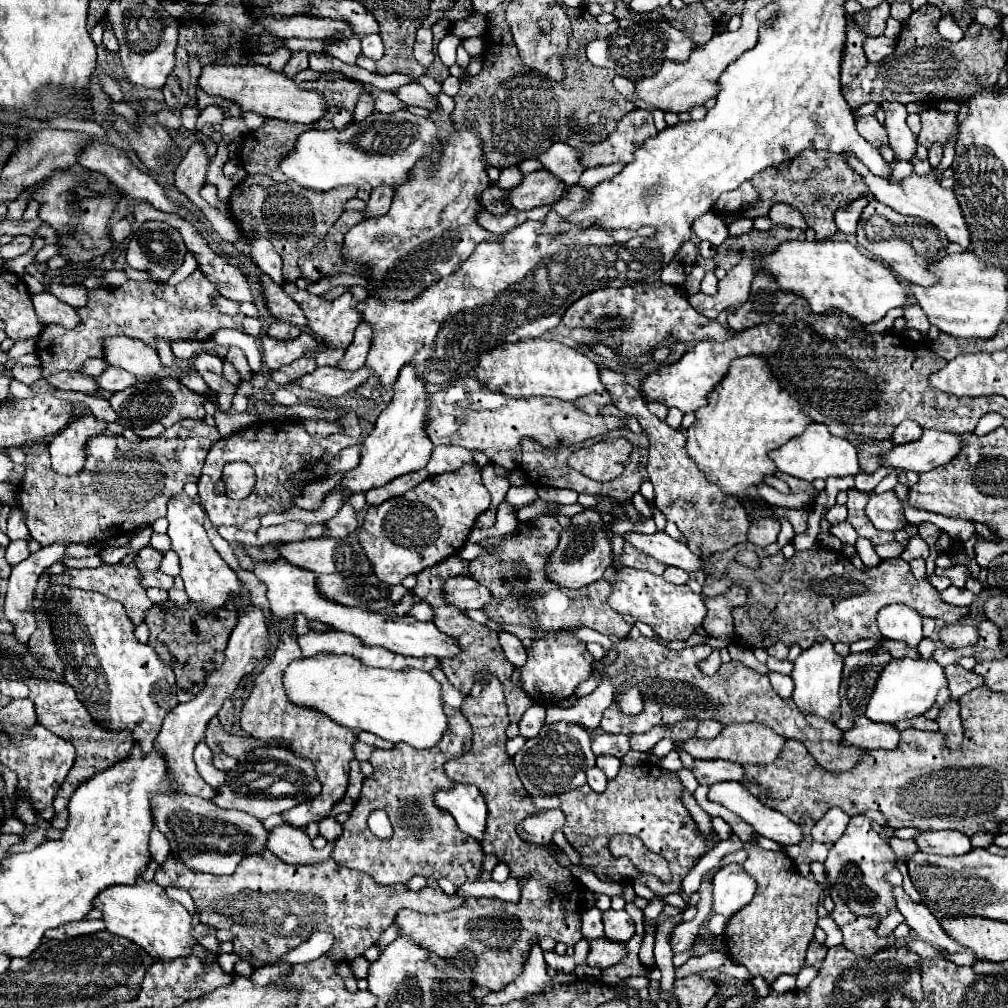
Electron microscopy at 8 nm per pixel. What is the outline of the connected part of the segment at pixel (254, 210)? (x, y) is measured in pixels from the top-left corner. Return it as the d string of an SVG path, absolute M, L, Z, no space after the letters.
M247 175L239 185L233 187L233 193L227 201L229 213L235 219L239 231L247 241L269 239L275 245L275 251L283 259L283 277L285 281L295 281L301 277L297 261L299 257L311 253L311 249L325 239L327 231L343 213L343 207L353 199L357 187L337 187L331 191L313 191L303 189L295 183L277 183L269 175Z

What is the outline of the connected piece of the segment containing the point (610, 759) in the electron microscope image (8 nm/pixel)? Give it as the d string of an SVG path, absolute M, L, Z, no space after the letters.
M599 755L599 757L597 757L597 765L605 771L605 775L607 775L609 779L613 779L613 777L617 775L619 767L621 767L621 761L619 761L617 757L613 757L613 755Z

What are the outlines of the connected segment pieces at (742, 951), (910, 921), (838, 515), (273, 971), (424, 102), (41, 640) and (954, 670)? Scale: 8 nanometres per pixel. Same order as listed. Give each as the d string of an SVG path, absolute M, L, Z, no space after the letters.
M707 785L698 786L694 792L697 803L712 817L726 821L733 833L741 839L747 852L747 861L743 867L751 877L755 877L759 885L753 901L737 911L725 927L729 957L735 963L745 965L751 977L761 975L769 985L783 973L797 975L805 965L807 945L813 939L813 931L817 927L817 903L821 899L821 887L813 879L801 877L795 869L795 863L783 851L773 853L759 845L749 845L754 840L754 828L747 823L740 823L744 821L722 805L709 801L708 791Z
M893 887L893 897L897 903L897 911L905 917L905 923L931 947L935 949L945 949L949 953L959 951L961 947L955 945L955 941L951 941L947 937L947 933L943 933L939 921L931 915L931 911L923 905L913 901L901 887Z
M835 505L833 509L829 509L827 511L827 521L831 523L831 525L837 525L837 523L841 523L841 521L845 521L847 519L847 507L845 505Z
M275 965L275 967L261 967L255 969L251 975L251 983L257 987L267 987L271 985L277 977L283 977L285 973L291 971L291 965Z
M407 83L403 87L397 89L397 97L405 103L405 105L419 105L419 107L425 107L429 111L435 111L437 109L437 103L433 99L433 95L429 95L421 85L417 83Z
M35 611L35 619L37 619L37 629L35 629L33 637L29 639L29 653L45 669L63 677L63 661L61 661L57 645L55 645L51 621L47 619L47 615L43 611Z
M947 665L945 675L947 675L947 681L949 681L949 691L951 691L953 699L959 699L967 691L983 685L983 677L975 677L973 671L967 671L959 665Z

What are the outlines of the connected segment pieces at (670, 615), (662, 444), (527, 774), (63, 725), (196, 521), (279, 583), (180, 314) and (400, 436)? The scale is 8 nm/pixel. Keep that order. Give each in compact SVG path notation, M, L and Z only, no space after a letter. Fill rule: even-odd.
M623 567L617 571L617 579L613 581L613 589L607 603L617 613L631 615L637 621L647 623L663 641L689 639L689 635L701 625L705 617L703 597L693 593L689 585L675 585L665 581L663 577L655 577L647 571L637 571L631 567Z
M599 365L599 375L601 383L611 393L615 407L625 415L637 417L639 425L649 435L651 445L647 471L655 487L655 507L667 517L667 521L673 521L679 527L679 531L687 539L689 549L701 557L709 557L737 543L747 543L749 517L741 501L733 495L725 495L719 487L707 481L707 477L701 473L701 469L695 465L695 461L689 457L685 449L685 435L681 431L671 429L665 421L659 421L655 415L651 415L641 393L633 385L629 385L621 373L611 371L605 365Z
M553 723L543 725L539 737L529 739L513 757L517 775L531 797L561 795L585 783L585 771L595 767L595 753L591 751L591 735L581 725Z
M23 679L23 683L29 687L29 699L35 705L35 713L37 713L37 723L43 725L45 729L53 731L55 735L65 737L67 741L71 741L77 747L77 759L69 771L69 775L65 777L65 781L59 787L59 795L55 795L53 807L55 807L55 817L51 819L51 825L55 829L65 829L67 827L67 803L71 799L71 795L75 793L75 789L89 781L93 775L113 767L119 761L125 761L133 749L133 737L129 735L117 735L113 731L105 731L99 725L95 725L95 721L91 719L91 715L87 713L87 709L83 709L83 703L77 699L75 691L67 685L67 683L59 683L59 681L49 681L49 679Z
M185 491L171 497L167 505L167 519L169 519L169 531L171 537L171 549L181 559L181 579L185 581L185 593L191 603L197 605L199 613L205 617L215 609L223 609L227 601L239 593L241 585L237 575L229 569L229 565L221 559L221 555L213 549L205 529L203 529L203 509L201 505L191 499ZM209 541L209 547L207 547Z
M235 549L235 555L237 555L243 569L253 571L267 585L267 599L271 601L273 621L293 619L297 613L303 613L309 621L321 621L333 629L353 633L355 637L365 641L365 645L379 645L379 647L385 647L385 649L401 653L401 655L413 655L413 657L433 655L437 659L445 659L445 657L457 657L461 653L455 637L441 633L433 621L423 623L423 621L417 621L415 617L395 617L393 619L393 615L387 617L387 615L371 613L367 609L343 607L343 605L327 601L319 595L319 591L315 587L313 573L307 573L307 571L293 567L293 565L287 565L285 561L277 561L273 565L257 565L243 553L243 549Z
M191 273L185 281L175 287L155 283L155 281L129 281L119 289L95 289L89 291L89 303L83 309L77 309L81 317L81 325L75 329L63 329L61 325L47 325L39 335L37 355L41 359L43 373L57 371L79 371L79 367L89 357L101 357L103 337L125 335L133 339L141 339L147 345L155 345L155 339L161 337L167 343L179 339L205 341L221 327L235 327L233 317L219 315L211 305L211 297L215 297L215 287L203 277L203 273Z
M409 365L401 369L399 379L395 383L395 395L393 401L387 405L387 409L379 415L373 431L363 439L361 443L361 459L359 465L351 471L347 471L337 485L337 489L347 491L351 495L363 493L375 487L381 487L395 477L419 471L427 465L431 459L433 445L427 441L427 435L423 433L423 421L425 421L425 411L427 411L427 391L425 391L425 381L421 381Z

